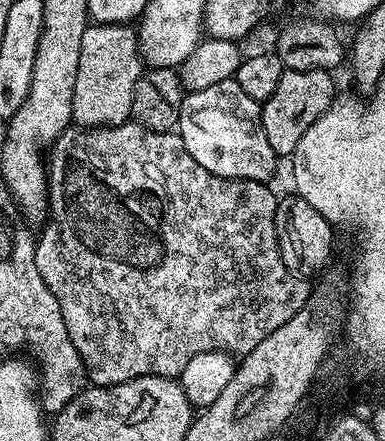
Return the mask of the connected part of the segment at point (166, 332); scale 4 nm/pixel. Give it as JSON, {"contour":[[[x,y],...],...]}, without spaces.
{"contour":[[[135,121],[119,123],[116,127],[72,125],[52,143],[46,155],[46,166],[50,218],[43,224],[44,232],[38,235],[36,264],[38,273],[42,273],[42,281],[46,281],[46,289],[54,293],[58,309],[62,309],[66,333],[70,333],[70,341],[74,341],[74,349],[78,349],[84,368],[88,370],[89,384],[109,387],[147,375],[161,375],[167,379],[179,377],[192,358],[207,351],[226,351],[233,356],[243,357],[250,353],[250,349],[254,349],[254,345],[266,341],[274,329],[282,329],[282,325],[286,325],[286,321],[290,321],[290,317],[294,317],[294,313],[306,305],[309,284],[304,284],[307,282],[301,276],[286,269],[282,261],[276,232],[278,195],[271,191],[268,183],[253,179],[227,179],[202,169],[202,165],[190,157],[179,134],[148,131]]]}

